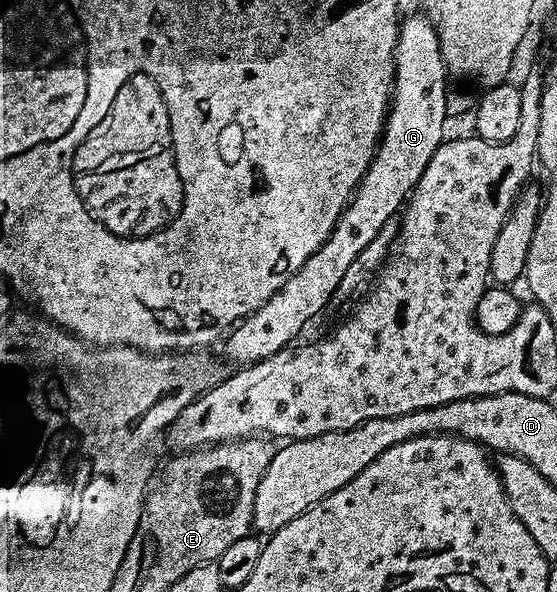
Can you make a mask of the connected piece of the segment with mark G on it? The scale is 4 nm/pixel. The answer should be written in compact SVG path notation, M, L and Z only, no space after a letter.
M410 16L407 20L405 17L398 25L394 90L390 93L386 126L372 162L320 250L316 250L316 254L312 254L312 258L308 258L308 262L304 262L304 266L300 266L300 270L296 270L296 274L292 274L292 278L264 302L264 306L257 308L225 337L226 356L235 360L235 365L258 364L277 352L287 351L291 347L289 344L301 337L304 322L335 299L334 291L357 262L358 255L381 234L382 227L393 216L395 219L399 215L416 182L420 182L424 166L432 162L432 154L436 154L447 135L446 80L446 59L435 21L425 20L422 16Z

